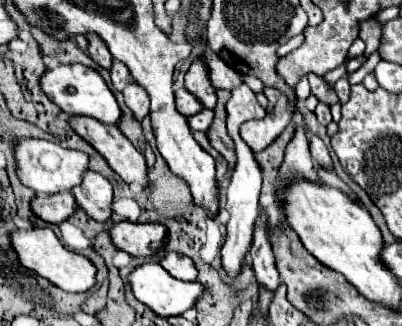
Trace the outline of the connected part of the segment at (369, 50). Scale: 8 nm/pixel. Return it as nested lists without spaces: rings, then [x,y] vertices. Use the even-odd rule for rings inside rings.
[[[366,19],[364,23],[360,23],[360,39],[366,43],[366,51],[364,51],[364,55],[366,55],[366,59],[378,49],[378,45],[380,45],[380,37],[382,37],[382,33],[380,33],[380,23],[376,21],[376,19]]]

